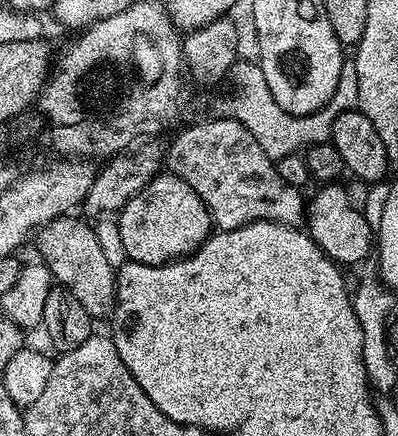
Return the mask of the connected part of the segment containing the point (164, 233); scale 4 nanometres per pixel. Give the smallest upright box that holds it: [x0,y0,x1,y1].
[118,173,210,267]

